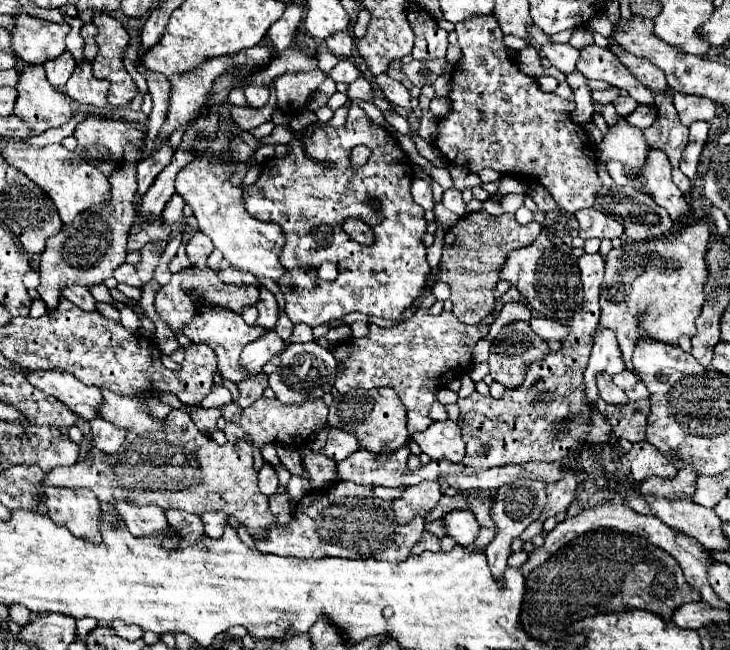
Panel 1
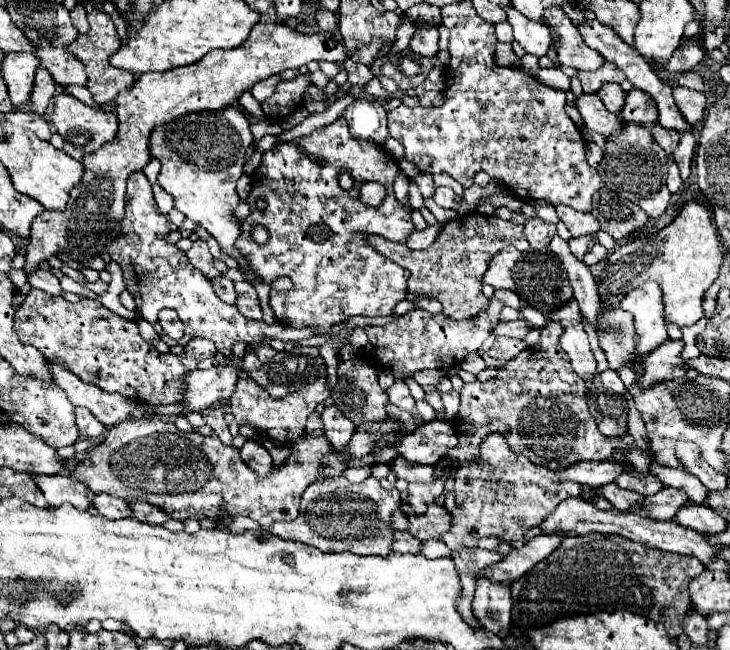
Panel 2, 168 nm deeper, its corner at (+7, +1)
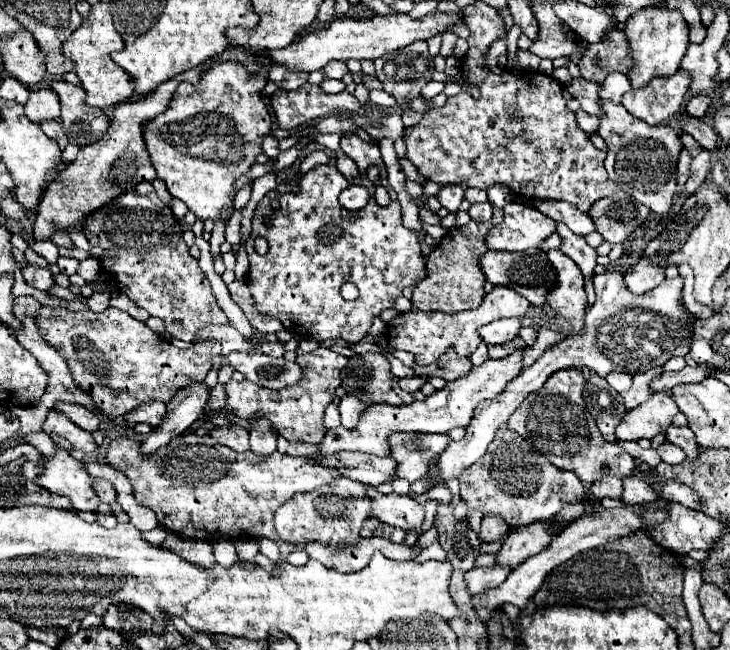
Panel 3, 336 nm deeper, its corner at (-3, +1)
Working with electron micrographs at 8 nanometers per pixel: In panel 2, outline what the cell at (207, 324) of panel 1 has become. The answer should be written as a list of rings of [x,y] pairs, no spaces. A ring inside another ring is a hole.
[[[134,172],[128,178],[128,192],[126,192],[126,214],[124,214],[124,224],[122,224],[122,232],[120,238],[116,238],[112,244],[108,244],[108,252],[112,256],[114,262],[118,262],[122,266],[124,272],[124,282],[128,292],[134,296],[136,302],[136,310],[138,314],[148,320],[154,328],[158,328],[156,332],[160,334],[160,338],[172,346],[172,344],[182,344],[186,346],[192,338],[200,336],[200,338],[208,338],[210,342],[216,344],[218,352],[228,358],[232,354],[232,346],[236,342],[244,342],[248,345],[261,343],[268,338],[278,338],[282,342],[288,340],[304,340],[304,338],[312,338],[318,332],[314,332],[314,328],[292,328],[292,326],[284,326],[284,324],[266,324],[264,320],[248,320],[244,318],[236,306],[224,304],[218,294],[214,292],[212,284],[208,278],[202,276],[202,272],[198,272],[196,268],[190,266],[190,262],[186,260],[184,252],[178,250],[176,246],[170,246],[164,242],[164,236],[170,232],[170,222],[164,214],[160,214],[154,196],[152,196],[152,186],[148,182],[148,178],[144,176],[144,172]],[[162,308],[174,308],[180,316],[180,320],[184,322],[184,336],[180,340],[172,340],[168,334],[162,332],[160,322],[158,322],[158,314]]]

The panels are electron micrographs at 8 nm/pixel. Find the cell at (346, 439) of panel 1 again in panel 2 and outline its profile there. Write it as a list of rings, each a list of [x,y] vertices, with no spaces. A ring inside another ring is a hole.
[[[328,406],[324,412],[322,412],[322,422],[324,422],[324,438],[330,440],[330,444],[336,448],[336,450],[342,450],[352,434],[354,434],[354,424],[344,418],[334,406]]]

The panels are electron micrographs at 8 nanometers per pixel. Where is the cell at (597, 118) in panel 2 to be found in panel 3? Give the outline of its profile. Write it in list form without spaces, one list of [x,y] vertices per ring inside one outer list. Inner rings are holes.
[[[572,78],[568,82],[568,88],[566,88],[572,98],[576,98],[580,102],[580,108],[586,110],[588,114],[592,116],[600,116],[600,108],[598,108],[598,84],[590,82],[590,80],[584,80],[584,78]]]

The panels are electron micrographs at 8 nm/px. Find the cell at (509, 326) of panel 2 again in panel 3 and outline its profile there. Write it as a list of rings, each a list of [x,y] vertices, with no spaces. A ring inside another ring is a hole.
[[[502,318],[496,320],[494,324],[486,324],[484,328],[478,328],[478,336],[486,344],[504,344],[514,340],[518,336],[518,330],[520,330],[518,318]]]

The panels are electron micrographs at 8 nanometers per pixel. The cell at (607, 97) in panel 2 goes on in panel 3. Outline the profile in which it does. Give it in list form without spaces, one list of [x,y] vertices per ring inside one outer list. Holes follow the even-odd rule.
[[[610,74],[610,76],[606,76],[606,80],[600,84],[598,96],[600,96],[602,100],[612,100],[612,102],[618,104],[618,102],[622,100],[624,92],[628,92],[628,90],[630,90],[630,82],[628,82],[626,76],[622,76],[622,74]]]

